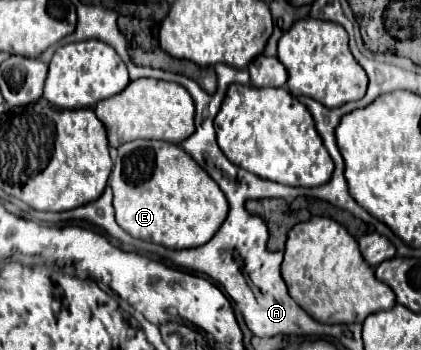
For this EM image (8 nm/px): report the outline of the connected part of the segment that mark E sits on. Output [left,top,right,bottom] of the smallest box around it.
[109,140,229,250]

